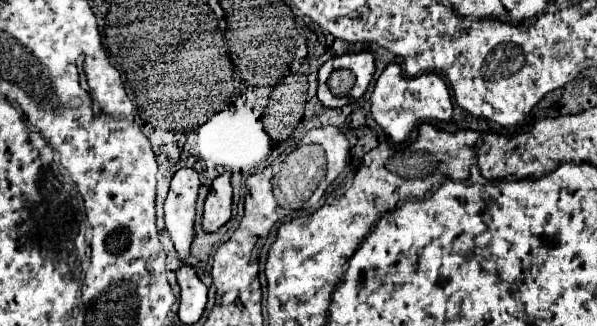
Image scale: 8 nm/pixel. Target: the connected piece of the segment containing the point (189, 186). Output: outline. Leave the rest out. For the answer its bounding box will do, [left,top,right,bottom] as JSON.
[164,168,200,258]

